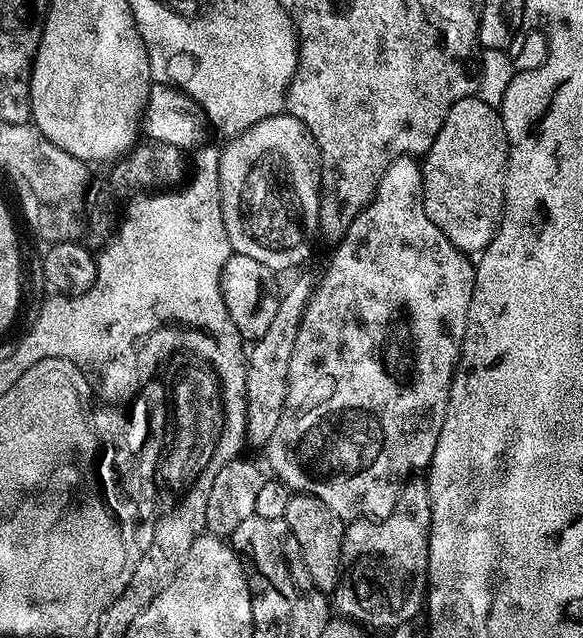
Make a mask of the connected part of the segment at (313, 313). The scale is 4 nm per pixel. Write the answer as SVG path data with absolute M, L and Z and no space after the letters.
M411 156L398 158L393 162L391 167L385 172L385 176L381 180L381 184L377 188L373 200L360 212L357 216L357 220L353 220L353 224L349 224L345 236L338 239L336 246L339 247L335 250L335 256L332 258L331 264L323 276L323 280L320 284L318 282L314 287L311 300L305 308L303 319L297 328L297 344L293 344L293 360L289 364L289 388L285 396L285 408L281 412L281 420L277 423L277 432L273 432L271 441L265 448L265 453L267 453L268 460L271 461L271 470L275 473L272 475L274 475L278 481L284 482L292 492L317 496L317 500L329 504L329 508L333 508L333 512L336 516L344 520L356 520L359 518L374 520L389 516L389 512L393 512L393 508L397 504L401 492L405 489L407 483L411 481L413 475L416 472L426 471L431 465L431 457L437 448L437 436L441 436L441 424L445 424L445 416L449 408L449 396L451 395L451 381L453 380L455 369L459 363L459 353L461 352L463 341L465 340L465 328L469 324L469 304L473 300L476 263L472 261L468 255L464 254L462 250L458 250L445 236L445 232L441 232L441 228L437 228L437 224L433 224L433 220L429 220L429 216L425 216L425 204L423 203L423 167Z

